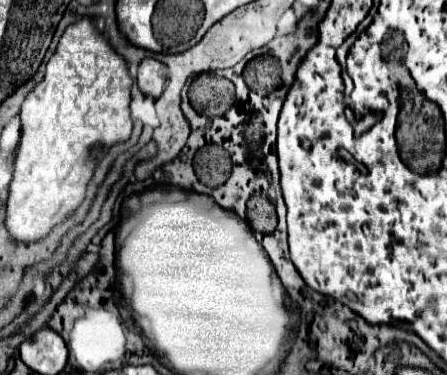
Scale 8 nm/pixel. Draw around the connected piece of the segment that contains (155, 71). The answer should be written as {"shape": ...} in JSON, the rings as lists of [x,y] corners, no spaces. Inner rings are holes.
{"shape":[[[152,57],[142,59],[142,63],[138,67],[138,87],[140,87],[142,95],[158,99],[164,91],[166,75],[168,75],[168,71],[166,71],[164,63],[160,63]]]}

